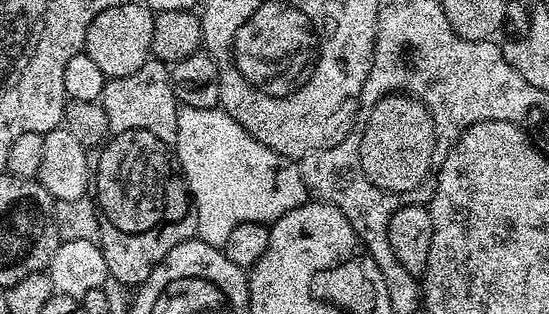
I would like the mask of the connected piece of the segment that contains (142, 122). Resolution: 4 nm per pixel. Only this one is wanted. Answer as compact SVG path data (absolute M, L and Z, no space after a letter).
M149 57L142 69L134 69L134 73L126 73L126 77L108 79L98 102L106 109L109 132L146 129L146 133L154 133L154 137L175 144L178 100L169 64Z

